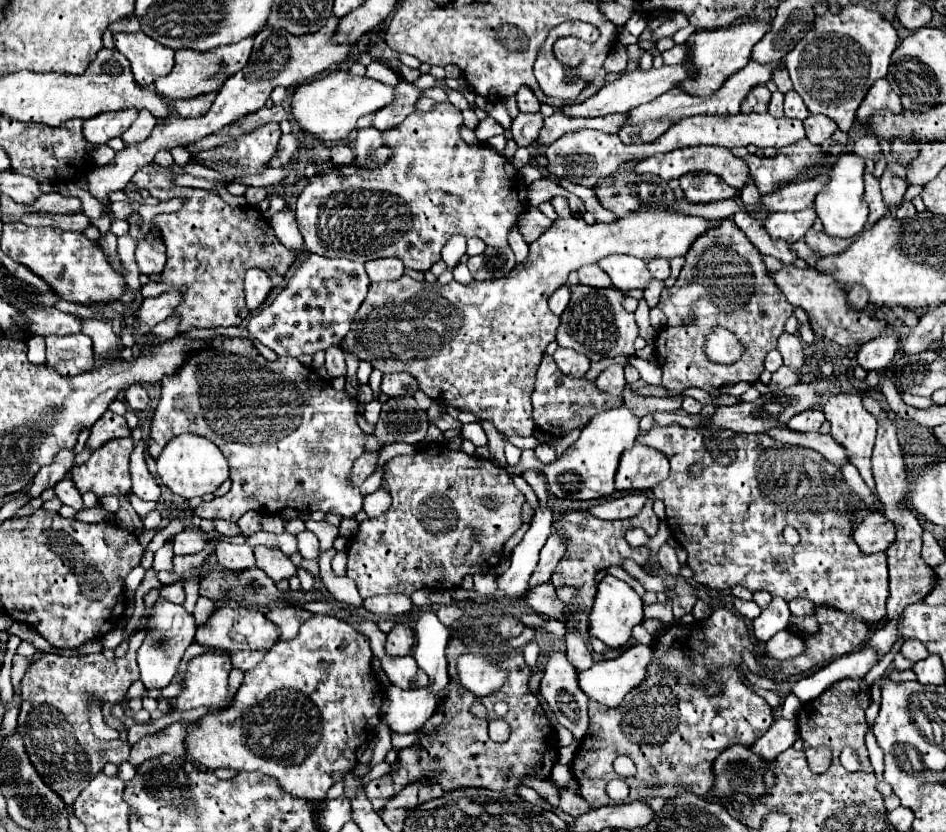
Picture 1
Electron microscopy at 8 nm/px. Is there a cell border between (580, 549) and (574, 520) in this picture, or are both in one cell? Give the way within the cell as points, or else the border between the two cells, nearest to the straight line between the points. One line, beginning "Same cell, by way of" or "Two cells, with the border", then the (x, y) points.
Same cell, by way of (565, 523), (567, 517)

